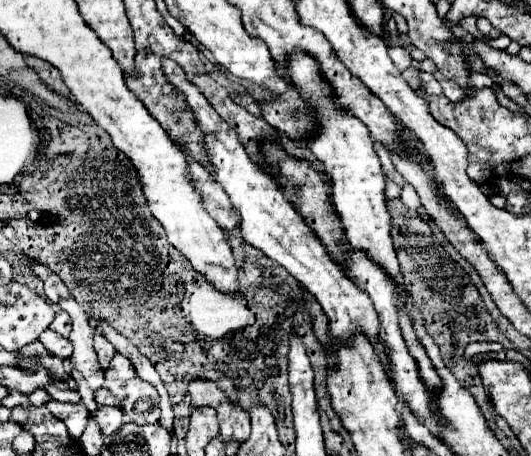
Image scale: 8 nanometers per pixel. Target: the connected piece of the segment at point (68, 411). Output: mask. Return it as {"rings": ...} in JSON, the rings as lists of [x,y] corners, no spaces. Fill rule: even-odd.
{"rings":[[[49,400],[45,402],[45,406],[51,410],[51,414],[55,414],[61,422],[65,422],[67,430],[69,430],[69,436],[71,438],[79,438],[85,430],[85,424],[89,420],[89,410],[85,404],[63,404],[63,402],[55,402],[55,400]]]}

